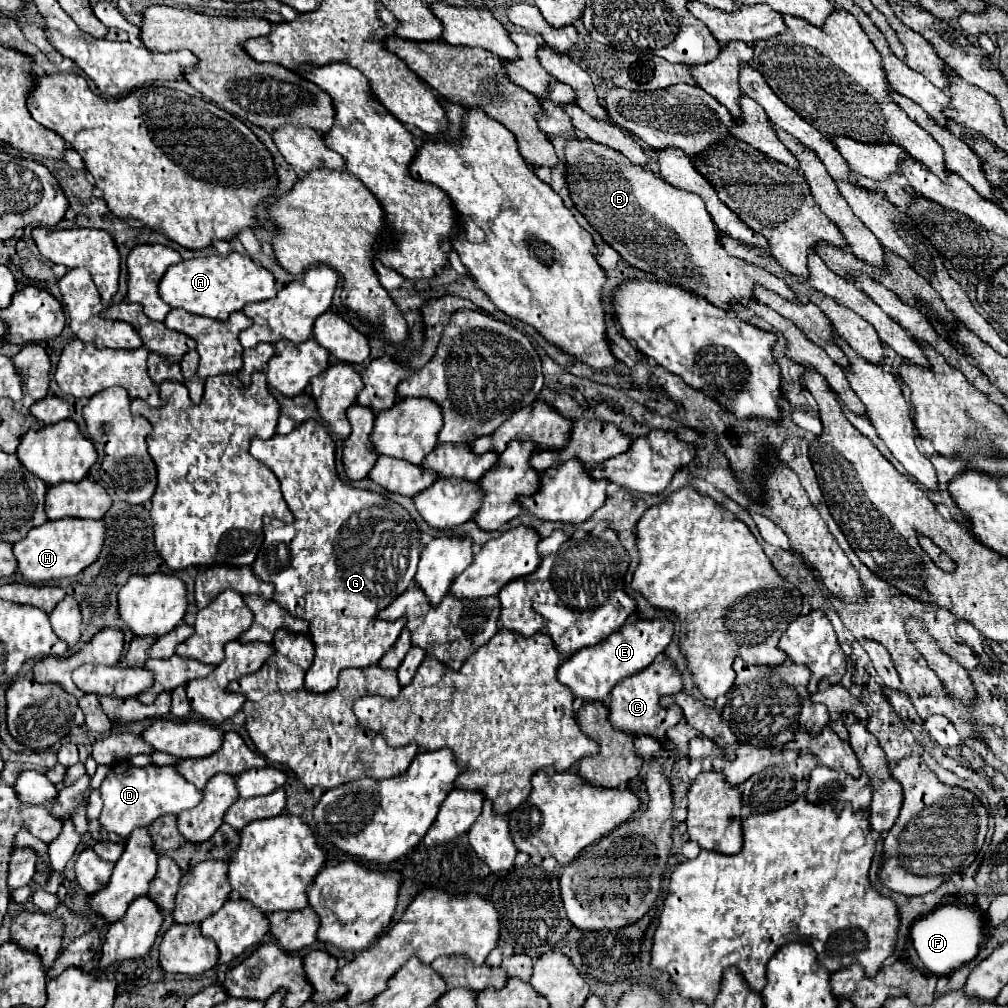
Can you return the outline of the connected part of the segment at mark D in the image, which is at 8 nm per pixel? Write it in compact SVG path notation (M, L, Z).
M130 760L110 764L100 792L104 798L100 824L106 832L116 832L122 838L128 838L134 828L150 826L160 816L190 810L202 800L202 790L196 790L196 786L192 786L178 770L172 770L172 766L148 764L138 768Z

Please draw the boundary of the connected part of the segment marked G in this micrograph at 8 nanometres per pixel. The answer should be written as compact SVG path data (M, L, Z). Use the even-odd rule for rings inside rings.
M306 420L304 424L296 426L290 434L286 436L272 436L268 440L262 440L262 438L254 438L252 440L252 446L250 446L250 454L264 462L274 474L276 478L280 480L280 488L282 488L282 496L286 500L286 504L292 504L292 510L294 510L294 522L292 524L286 524L286 522L280 522L280 520L266 520L264 522L264 544L260 548L260 554L254 562L254 574L264 580L264 582L272 582L276 592L274 592L274 600L286 608L294 618L304 618L310 622L310 636L314 640L314 646L316 646L316 658L310 666L310 670L306 672L306 690L308 692L328 692L332 688L336 688L336 678L340 674L340 670L344 668L366 668L366 666L374 666L380 662L380 658L392 648L392 644L396 642L398 634L402 632L402 628L405 627L406 619L400 618L396 622L384 622L384 620L374 620L378 616L380 610L384 610L394 598L398 598L412 582L414 582L414 574L416 574L416 568L418 568L418 560L420 560L420 550L422 550L422 544L420 544L420 538L418 538L418 528L420 528L420 514L414 506L414 500L412 498L404 498L404 496L394 496L394 500L388 496L382 496L382 494L376 494L376 492L370 492L370 490L362 490L362 488L354 488L354 486L348 486L346 482L340 480L338 472L336 472L336 444L334 440L330 438L330 434L326 432L326 428L318 422L318 420ZM386 512L392 512L394 520L404 520L404 538L394 538L390 536L388 532L388 526L386 522L382 522L382 518L386 518Z

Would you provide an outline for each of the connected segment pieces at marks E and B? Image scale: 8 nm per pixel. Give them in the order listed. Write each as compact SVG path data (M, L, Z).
M666 618L632 620L630 624L624 626L624 632L616 630L608 638L604 638L604 642L598 642L596 646L586 646L584 650L572 654L572 658L564 660L564 664L558 670L558 680L566 684L574 696L592 702L606 702L610 690L626 676L632 676L650 666L654 658L666 650L672 636L674 636L674 624Z
M568 140L568 146L564 146L562 162L566 166L566 184L576 210L630 266L652 274L666 284L674 284L686 292L702 296L720 308L728 308L730 302L740 302L742 298L754 298L754 284L762 284L792 302L796 300L796 294L786 286L784 280L776 278L768 270L728 256L728 252L718 242L716 224L712 222L700 196L670 186L644 166L632 164L624 154L592 140Z

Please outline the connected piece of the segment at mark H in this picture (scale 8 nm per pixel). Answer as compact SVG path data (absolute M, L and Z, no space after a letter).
M64 518L48 520L46 524L32 528L28 536L14 544L14 556L18 560L20 574L30 584L42 584L48 580L72 578L88 568L100 556L104 546L106 526L102 520L84 520L84 518Z

